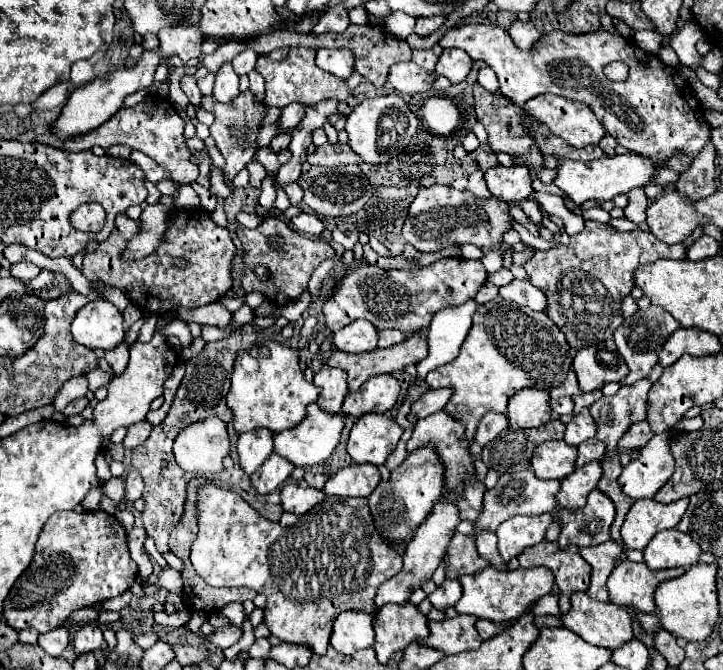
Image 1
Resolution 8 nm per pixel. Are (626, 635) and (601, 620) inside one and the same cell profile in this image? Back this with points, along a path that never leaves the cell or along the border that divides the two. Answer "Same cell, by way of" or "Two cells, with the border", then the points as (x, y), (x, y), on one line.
Same cell, by way of (603, 619)

